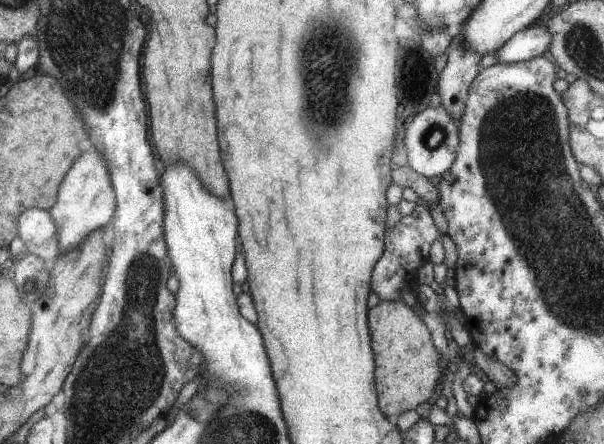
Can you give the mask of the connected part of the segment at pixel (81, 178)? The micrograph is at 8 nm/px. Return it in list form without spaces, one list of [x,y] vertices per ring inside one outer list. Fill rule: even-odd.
[[[89,146],[88,151],[81,152],[66,171],[57,191],[55,204],[49,209],[49,214],[57,228],[57,246],[59,254],[73,250],[91,230],[102,228],[112,218],[114,211],[114,192],[109,182],[107,166],[99,152]]]

